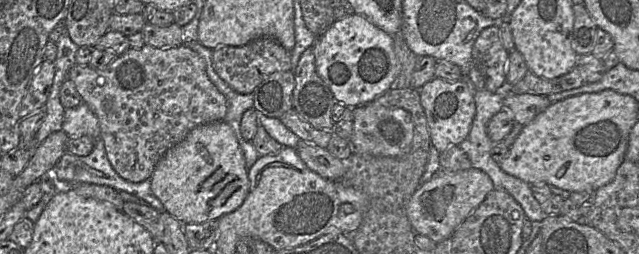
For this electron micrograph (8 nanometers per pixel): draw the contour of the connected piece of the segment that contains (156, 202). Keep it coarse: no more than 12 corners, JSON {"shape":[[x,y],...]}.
{"shape":[[100,137],[86,156],[66,151],[50,176],[59,184],[91,183],[165,210],[150,179],[130,182],[113,169]]}

